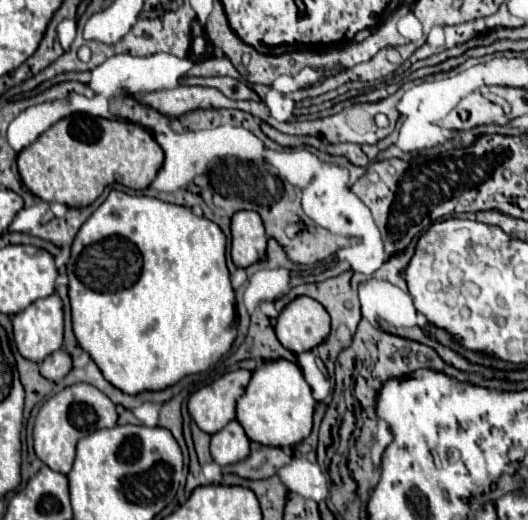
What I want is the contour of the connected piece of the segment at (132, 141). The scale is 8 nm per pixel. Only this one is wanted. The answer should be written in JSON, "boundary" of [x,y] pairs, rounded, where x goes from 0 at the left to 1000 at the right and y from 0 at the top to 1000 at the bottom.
{"boundary":[[[133,221],[110,237],[102,237],[91,252],[83,252],[61,279],[53,279],[34,298],[34,333],[42,340],[42,356],[72,383],[87,390],[121,390],[129,398],[167,398],[178,390],[201,356],[227,348],[246,363],[277,363],[295,340],[299,325],[311,313],[311,290],[295,275],[295,267],[258,237],[227,237],[220,229],[189,229],[170,221]]]}

